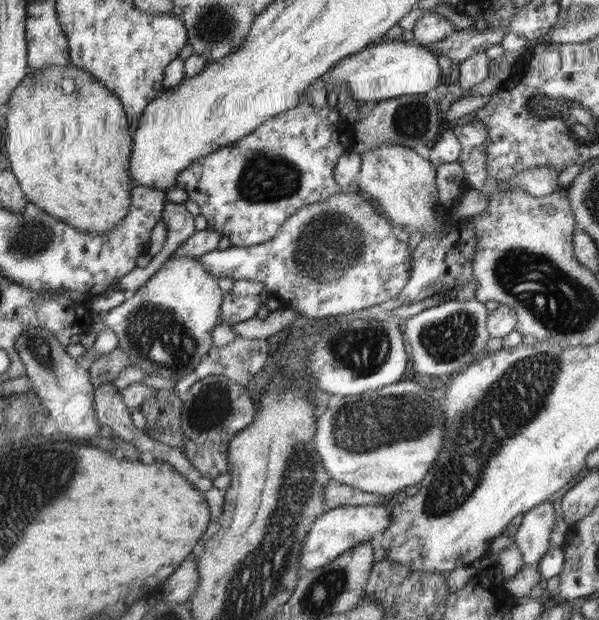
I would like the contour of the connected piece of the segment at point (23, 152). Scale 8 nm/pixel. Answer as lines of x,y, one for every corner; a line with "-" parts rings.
52,66
27,73
27,77
22,80
22,84
16,87
8,101
8,112
4,117
6,120
6,150
9,156
9,169
15,174
24,196
29,202
47,212
50,216
57,218
60,222
65,222
73,226
80,232
88,234
104,234
123,223
124,217
128,214
132,204
131,190
134,182
131,179
129,166
133,149
133,139
128,132
128,118
124,112
123,104
115,94
112,94
100,81
88,72
74,67

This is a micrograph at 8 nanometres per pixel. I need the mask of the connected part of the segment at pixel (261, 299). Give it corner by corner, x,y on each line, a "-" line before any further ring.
236,280
232,288
223,293
221,320
227,320
233,325
257,318
260,306
265,305
268,297
273,295
262,282

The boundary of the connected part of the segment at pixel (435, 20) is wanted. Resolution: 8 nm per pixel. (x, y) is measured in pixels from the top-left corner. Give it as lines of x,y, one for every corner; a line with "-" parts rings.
428,13
420,18
411,30
414,43
427,47
428,45
450,37
456,31
455,26
440,14

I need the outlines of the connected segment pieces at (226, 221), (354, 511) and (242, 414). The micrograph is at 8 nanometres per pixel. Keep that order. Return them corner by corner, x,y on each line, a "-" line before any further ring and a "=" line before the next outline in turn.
318,79
310,86
306,87
303,93
303,98
299,105
294,108
286,109
284,112
277,114
272,120
266,120
262,126
258,126
252,134
244,136
242,139
238,139
235,143
224,145
222,148
216,149
214,152
208,153
206,156
200,155
196,157
179,175
176,176
174,187
183,188
188,193
189,199
197,202
201,210
201,215
207,220
207,228
215,230
221,236
229,238
232,246
237,247
250,247
258,244
264,244
268,242
278,231
279,228
292,216
295,212
298,212
305,206
310,206
315,202
324,202
327,198
340,194
344,188
342,188
333,177
333,170
336,161
344,153
354,149
355,135
354,126
340,116
340,113
336,110
336,107
332,109
327,103
327,90
325,89
325,83
322,79
=
386,505
340,507
326,510
312,523
312,527
306,535
300,555
301,568
314,570
326,566
331,560
354,549
354,547
369,541
376,541
379,534
384,533
390,527
392,519
393,516
=
210,374
196,381
183,398
181,412
176,418
181,425
179,436
185,436
187,440
185,446
178,447
202,477
213,480
230,473
227,459
229,440
253,421
256,412
256,403
250,399
247,387
225,376

